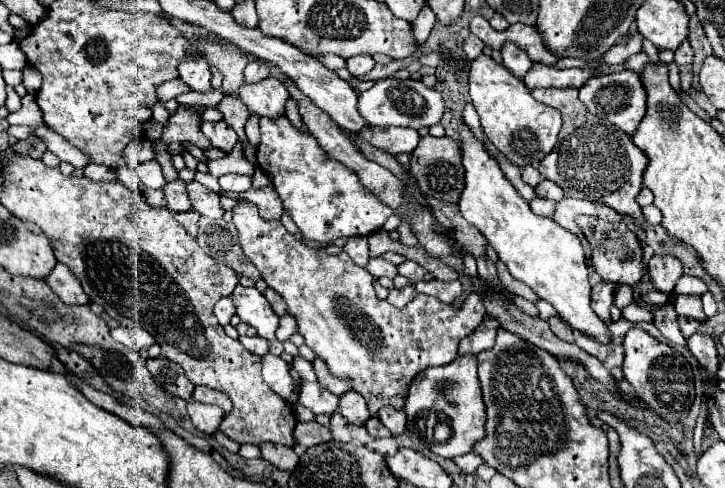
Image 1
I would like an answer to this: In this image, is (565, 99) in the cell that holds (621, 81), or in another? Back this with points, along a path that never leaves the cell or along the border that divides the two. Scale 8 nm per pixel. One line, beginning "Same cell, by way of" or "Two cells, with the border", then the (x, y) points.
Two cells, with the border (579, 90), (580, 102), (586, 106), (588, 112), (601, 116), (601, 119), (607, 120), (607, 123), (612, 123), (616, 128), (623, 130), (631, 137)

